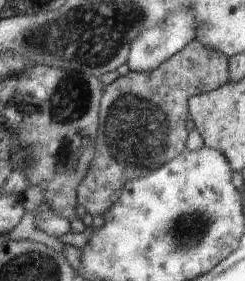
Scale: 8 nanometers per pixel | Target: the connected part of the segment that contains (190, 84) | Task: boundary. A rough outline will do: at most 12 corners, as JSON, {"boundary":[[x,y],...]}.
{"boundary":[[197,38],[105,87],[80,218],[186,152],[188,98],[224,87]]}

